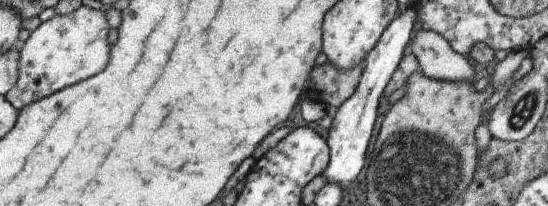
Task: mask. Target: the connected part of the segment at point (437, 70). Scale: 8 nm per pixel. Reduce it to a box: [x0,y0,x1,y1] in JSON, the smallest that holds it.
[411,28,475,83]

